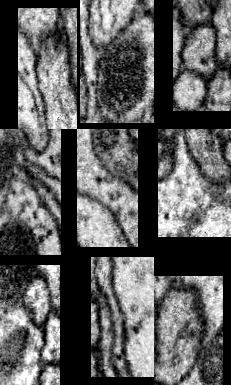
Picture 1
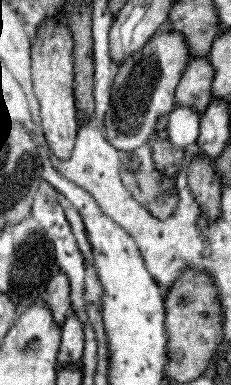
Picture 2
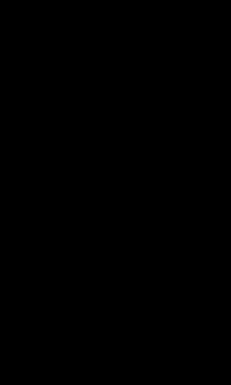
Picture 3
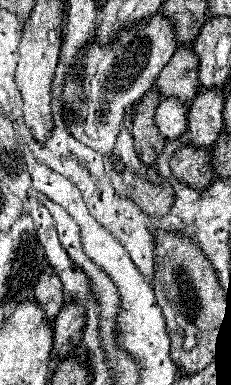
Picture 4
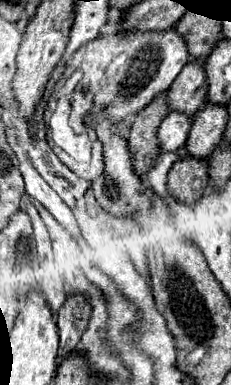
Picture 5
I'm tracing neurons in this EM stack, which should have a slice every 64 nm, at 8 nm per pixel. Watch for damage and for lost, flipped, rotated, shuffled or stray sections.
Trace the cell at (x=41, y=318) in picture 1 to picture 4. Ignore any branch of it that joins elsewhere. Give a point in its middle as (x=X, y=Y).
(x=49, y=293)

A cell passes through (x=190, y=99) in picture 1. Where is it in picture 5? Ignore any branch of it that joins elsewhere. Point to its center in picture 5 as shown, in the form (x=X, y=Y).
(x=174, y=129)

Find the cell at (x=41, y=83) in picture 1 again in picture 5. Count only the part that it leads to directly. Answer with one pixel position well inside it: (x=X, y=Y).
(x=45, y=42)

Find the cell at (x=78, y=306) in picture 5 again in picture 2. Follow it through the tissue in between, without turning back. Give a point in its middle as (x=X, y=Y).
(x=72, y=341)

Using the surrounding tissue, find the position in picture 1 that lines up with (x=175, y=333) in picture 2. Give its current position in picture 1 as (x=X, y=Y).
(x=170, y=332)

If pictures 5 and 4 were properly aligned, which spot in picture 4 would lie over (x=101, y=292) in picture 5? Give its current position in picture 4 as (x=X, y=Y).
(x=102, y=280)

